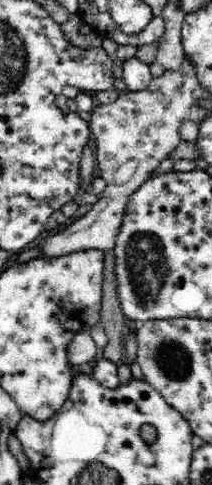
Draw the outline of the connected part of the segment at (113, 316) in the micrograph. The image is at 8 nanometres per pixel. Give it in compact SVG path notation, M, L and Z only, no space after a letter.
M113 249L104 251L104 269L102 285L102 307L100 323L107 335L107 346L103 348L99 358L120 364L123 356L123 328L125 315L121 311L117 280L115 274L115 252Z

